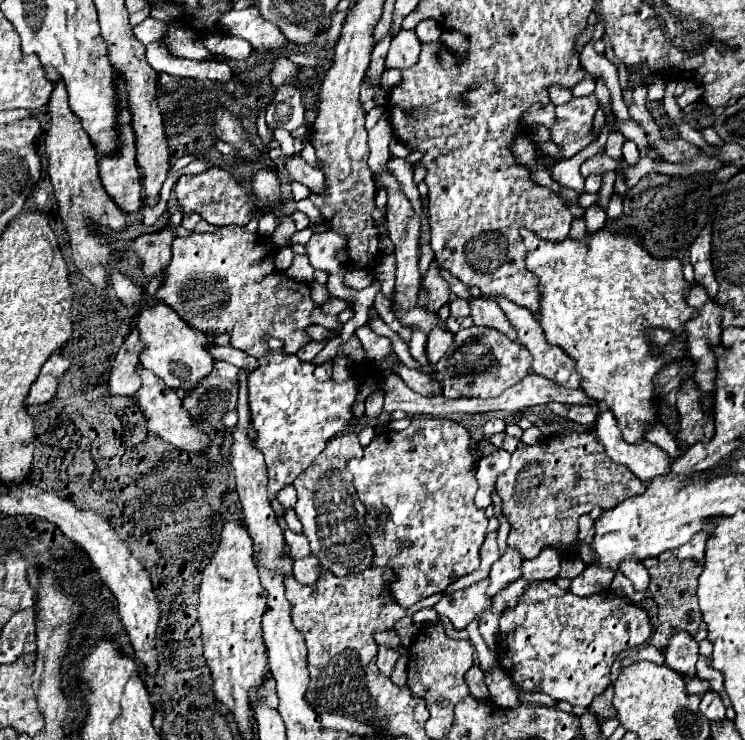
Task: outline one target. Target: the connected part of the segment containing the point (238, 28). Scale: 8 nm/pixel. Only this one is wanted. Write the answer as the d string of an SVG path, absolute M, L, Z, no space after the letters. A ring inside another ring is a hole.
M254 5L244 11L232 11L230 15L220 17L218 23L226 33L246 39L258 51L278 49L286 45L286 37L280 33L280 29L270 21L262 21Z

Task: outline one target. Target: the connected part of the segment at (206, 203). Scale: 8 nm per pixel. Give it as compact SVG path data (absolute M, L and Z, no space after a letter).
M212 167L200 175L182 175L176 185L174 185L174 193L176 193L176 201L178 205L182 205L184 213L200 213L200 217L212 225L232 225L232 221L236 221L236 225L244 227L250 217L248 213L252 213L252 209L256 209L256 201L252 199L252 191L248 189L248 185L240 185L234 175L226 169L220 167Z

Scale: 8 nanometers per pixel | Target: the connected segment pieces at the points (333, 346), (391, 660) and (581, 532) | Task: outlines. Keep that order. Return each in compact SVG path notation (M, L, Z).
M334 337L334 339L330 339L326 345L324 345L324 349L314 357L314 365L320 365L320 363L326 363L326 361L332 361L334 357L336 357L336 353L338 353L338 345L342 343L342 339L340 337Z
M380 645L378 647L378 669L382 675L390 677L392 671L394 671L394 665L398 661L398 653L386 645Z
M582 515L578 519L578 541L584 543L584 541L588 541L588 537L592 537L592 517Z

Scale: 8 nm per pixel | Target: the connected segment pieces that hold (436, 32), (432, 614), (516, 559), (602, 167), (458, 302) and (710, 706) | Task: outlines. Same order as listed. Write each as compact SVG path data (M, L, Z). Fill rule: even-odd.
M424 19L416 25L416 35L420 37L420 41L436 41L442 35L442 25L434 19Z
M427 607L422 608L414 613L413 622L418 628L421 628L425 624L435 622L438 617L438 613L436 613L432 607Z
M508 547L504 555L492 565L490 571L490 587L488 597L494 597L496 591L506 587L510 581L516 581L520 577L520 551L516 547Z
M598 153L598 155L594 155L594 157L590 157L590 159L586 159L582 163L580 173L582 173L582 177L588 177L592 173L602 175L602 173L606 173L610 169L616 169L616 161L612 157L608 157L606 153Z
M454 299L450 303L450 316L466 317L470 315L470 307L466 299Z
M708 691L702 695L702 701L700 701L700 711L702 715L706 715L708 719L726 719L724 715L724 705L722 705L722 697L718 691Z

